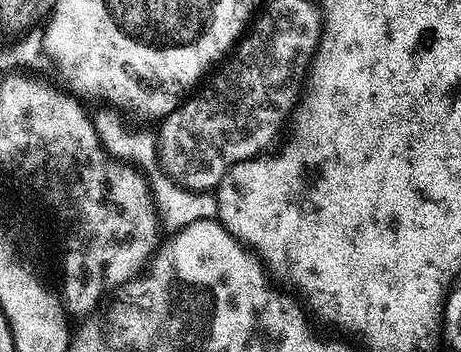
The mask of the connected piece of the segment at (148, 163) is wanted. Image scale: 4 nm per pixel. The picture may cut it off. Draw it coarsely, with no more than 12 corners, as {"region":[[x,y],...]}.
{"region":[[94,118],[110,156],[138,167],[164,230],[218,218],[214,192],[195,193],[159,170],[155,137]]}

